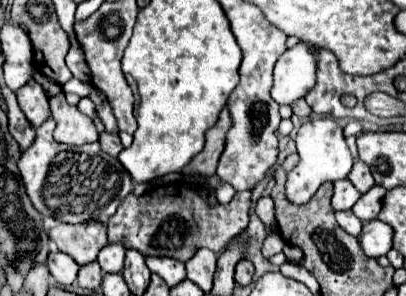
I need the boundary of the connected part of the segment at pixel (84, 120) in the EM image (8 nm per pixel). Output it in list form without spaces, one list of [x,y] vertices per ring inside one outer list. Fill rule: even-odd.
[[[64,92],[50,96],[50,110],[56,120],[54,138],[62,144],[82,146],[86,142],[98,140],[98,130],[86,114],[82,114],[76,106],[70,106],[64,98]]]

